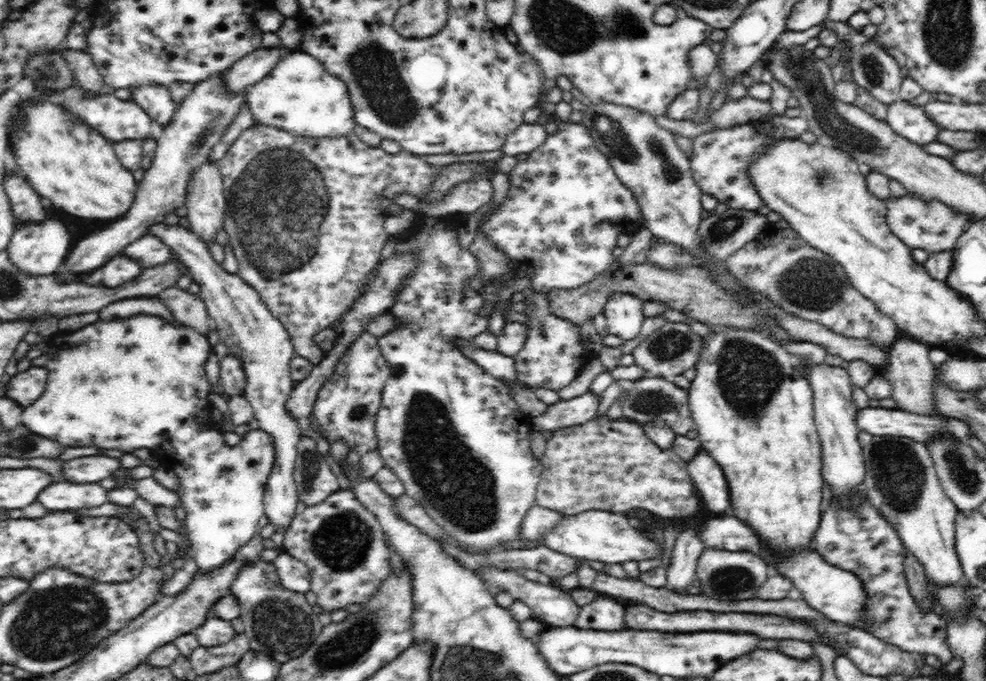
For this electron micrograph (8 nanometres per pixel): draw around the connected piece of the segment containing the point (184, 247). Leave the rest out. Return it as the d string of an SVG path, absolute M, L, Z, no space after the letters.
M158 222L150 226L148 232L164 241L180 262L188 268L192 279L200 285L199 297L207 306L213 328L220 336L219 342L223 342L228 347L229 354L233 354L241 362L247 378L244 396L254 409L259 429L272 436L276 449L274 468L265 486L264 511L270 523L276 527L276 531L286 533L296 516L299 502L293 472L297 444L302 437L296 419L285 407L289 394L294 388L290 361L296 356L289 332L270 312L256 289L251 288L236 273L224 271L222 266L212 259L204 241L190 228Z

